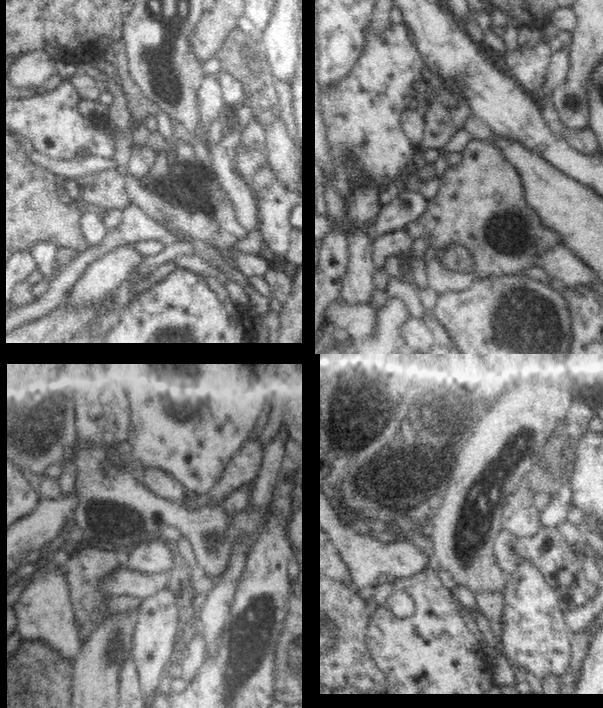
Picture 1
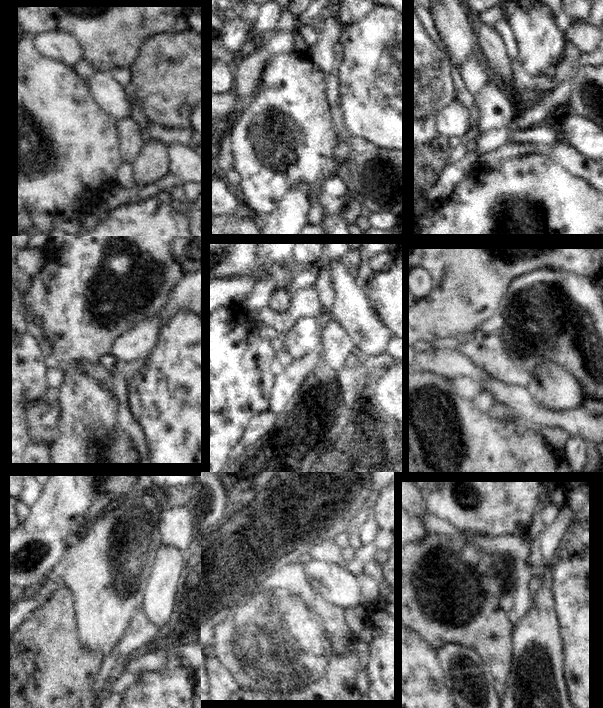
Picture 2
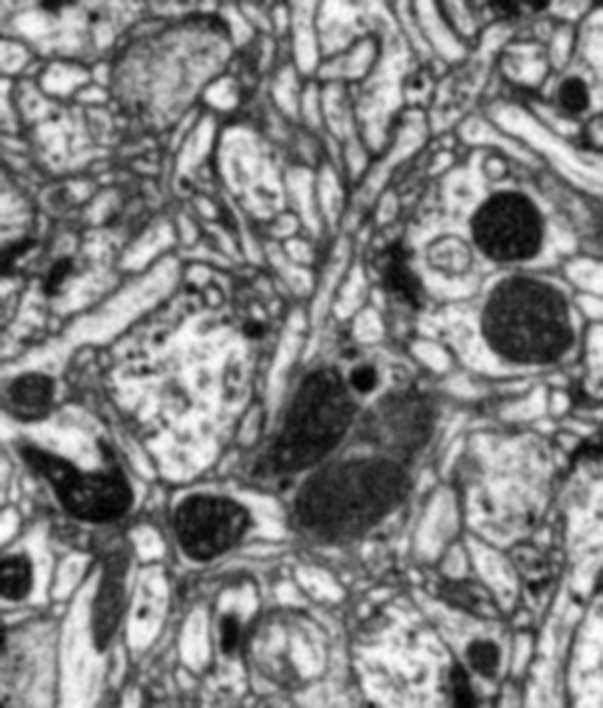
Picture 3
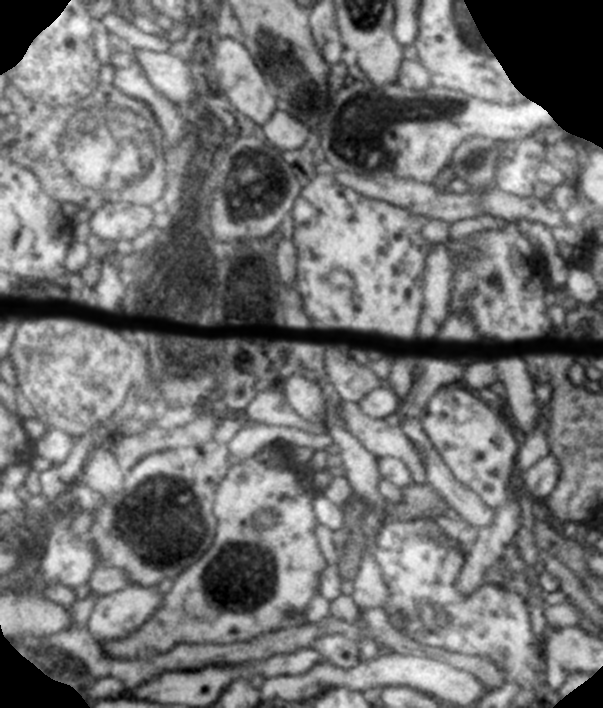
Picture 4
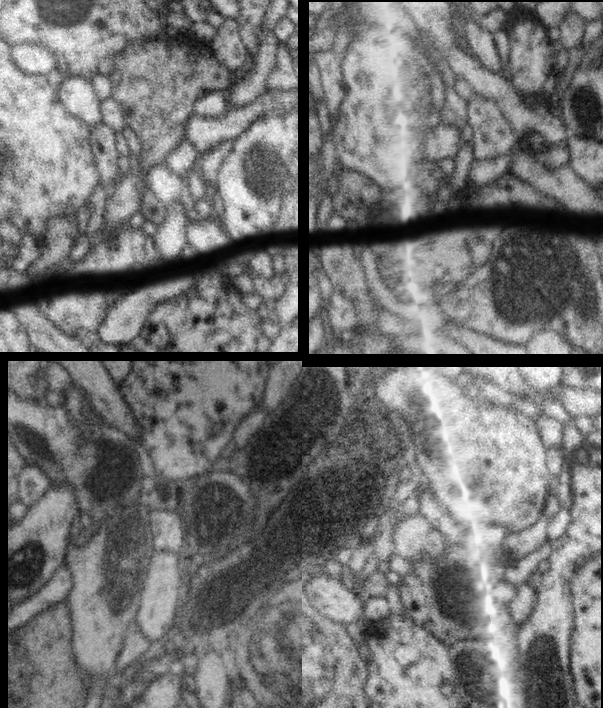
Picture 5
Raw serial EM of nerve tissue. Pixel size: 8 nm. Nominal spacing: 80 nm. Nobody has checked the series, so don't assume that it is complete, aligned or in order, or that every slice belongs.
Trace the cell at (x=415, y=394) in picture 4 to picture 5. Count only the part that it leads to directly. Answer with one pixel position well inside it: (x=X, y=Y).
(x=211, y=240)

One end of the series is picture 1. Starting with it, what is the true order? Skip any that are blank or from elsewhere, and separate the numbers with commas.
1, 3, 4, 5, 2

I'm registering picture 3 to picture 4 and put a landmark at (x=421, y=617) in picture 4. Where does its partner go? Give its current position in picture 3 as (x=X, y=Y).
(x=401, y=74)

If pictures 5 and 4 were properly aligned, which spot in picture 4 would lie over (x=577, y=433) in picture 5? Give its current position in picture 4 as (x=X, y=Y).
(x=37, y=460)

